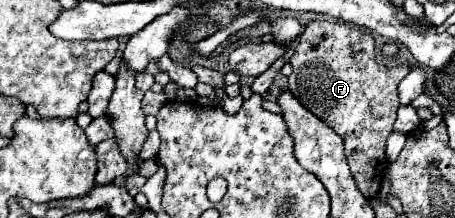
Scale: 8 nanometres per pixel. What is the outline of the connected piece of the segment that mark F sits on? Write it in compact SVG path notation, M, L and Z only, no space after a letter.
M314 20L300 34L292 56L292 74L288 78L288 90L302 106L314 116L324 120L346 146L346 158L358 190L364 198L374 198L380 190L380 182L386 170L386 140L394 130L398 100L398 82L410 72L400 60L384 60L376 56L376 42L352 24Z

